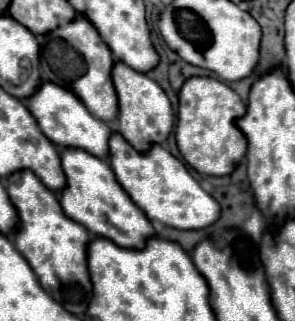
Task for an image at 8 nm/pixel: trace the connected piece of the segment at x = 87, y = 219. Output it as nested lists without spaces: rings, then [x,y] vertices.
[[[67,148],[61,150],[61,166],[67,178],[67,184],[61,190],[59,198],[61,208],[69,218],[83,224],[91,234],[111,238],[113,242],[119,242],[119,246],[127,248],[143,248],[143,238],[155,234],[143,210],[139,210],[131,202],[127,192],[115,180],[115,174],[107,160],[101,160],[79,148]]]

